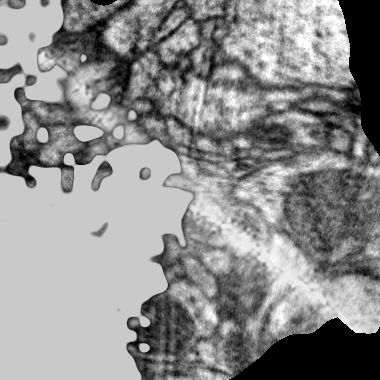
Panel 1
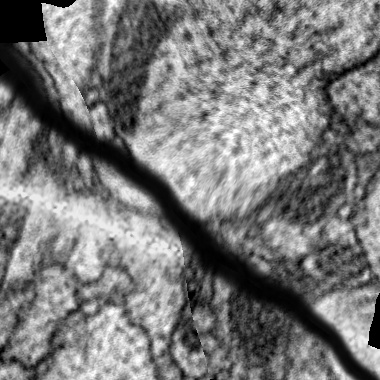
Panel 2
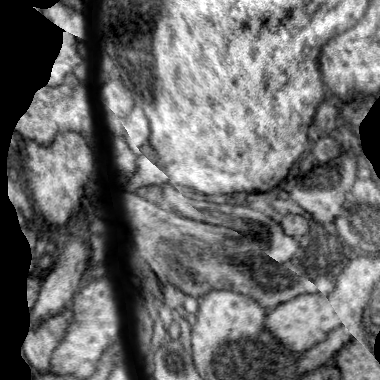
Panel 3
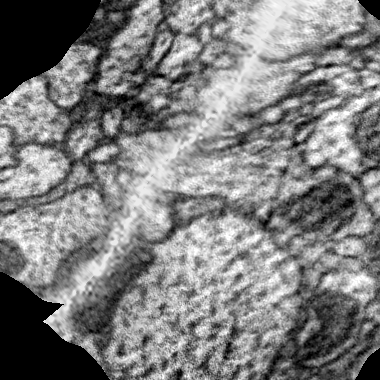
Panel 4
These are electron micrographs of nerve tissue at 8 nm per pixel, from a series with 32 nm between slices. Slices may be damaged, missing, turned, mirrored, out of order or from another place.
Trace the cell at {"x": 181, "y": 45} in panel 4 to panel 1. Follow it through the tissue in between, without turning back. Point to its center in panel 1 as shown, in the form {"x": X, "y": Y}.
{"x": 187, "y": 37}

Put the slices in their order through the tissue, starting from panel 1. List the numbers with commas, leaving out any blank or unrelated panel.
1, 4, 2, 3

